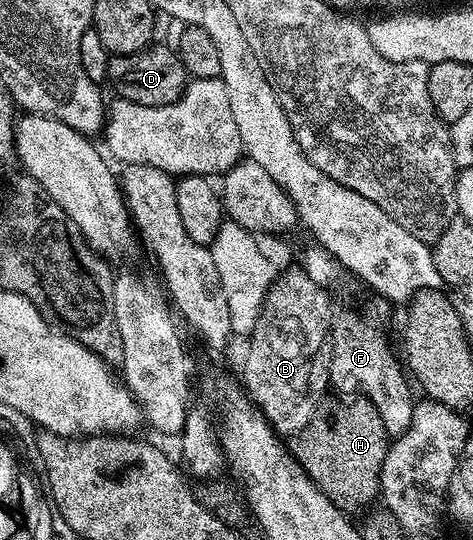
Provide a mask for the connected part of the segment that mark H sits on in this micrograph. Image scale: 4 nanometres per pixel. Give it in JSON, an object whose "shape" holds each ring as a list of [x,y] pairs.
{"shape":[[[348,401],[351,402],[337,406],[328,417],[316,415],[311,420],[294,438],[293,456],[305,475],[313,479],[315,486],[337,508],[348,515],[356,515],[374,506],[380,496],[379,476],[389,448],[389,434],[371,401]]]}

